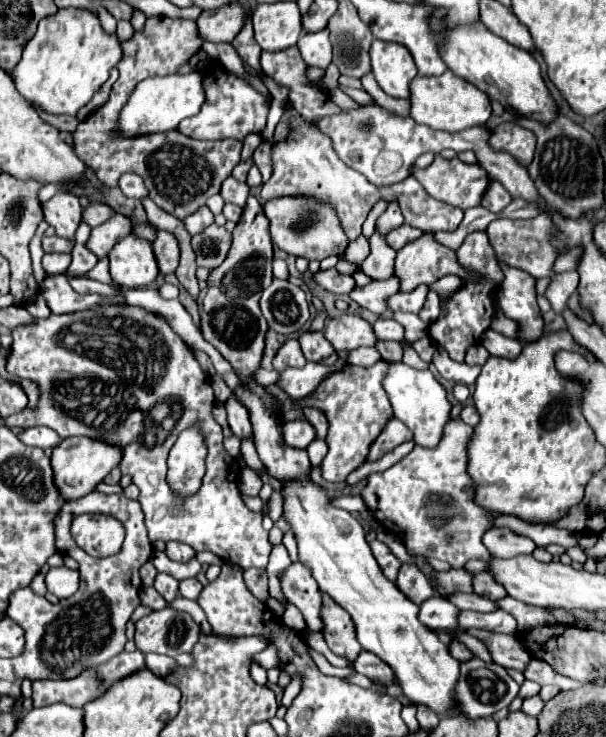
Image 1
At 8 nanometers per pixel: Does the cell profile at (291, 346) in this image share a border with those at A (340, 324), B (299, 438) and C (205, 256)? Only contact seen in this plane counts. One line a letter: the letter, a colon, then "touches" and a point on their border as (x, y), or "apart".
A: apart
B: apart
C: apart

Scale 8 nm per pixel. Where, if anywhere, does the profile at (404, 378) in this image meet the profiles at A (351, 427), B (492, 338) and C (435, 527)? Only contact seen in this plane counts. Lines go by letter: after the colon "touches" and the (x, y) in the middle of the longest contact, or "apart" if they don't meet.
A: touches (386, 391)
B: apart
C: touches (438, 441)

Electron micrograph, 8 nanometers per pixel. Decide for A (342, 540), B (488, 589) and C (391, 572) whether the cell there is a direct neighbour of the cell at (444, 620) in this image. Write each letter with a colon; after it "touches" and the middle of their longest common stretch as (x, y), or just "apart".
A: touches (421, 621)
B: apart
C: apart

